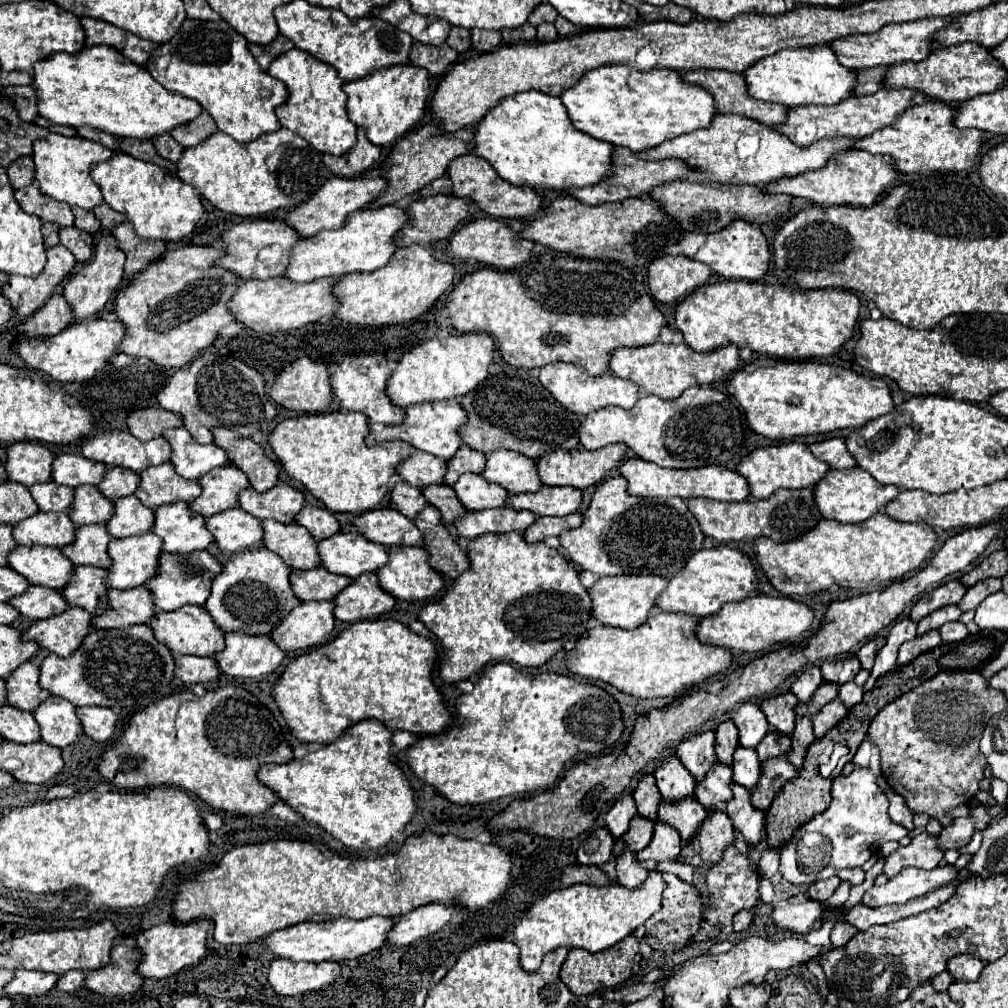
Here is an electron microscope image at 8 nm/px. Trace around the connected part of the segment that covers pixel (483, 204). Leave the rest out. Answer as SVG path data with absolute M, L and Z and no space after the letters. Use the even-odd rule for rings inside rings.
M465 154L455 158L447 168L447 176L453 182L453 196L469 198L479 206L481 212L497 220L531 220L543 208L543 198L533 188L513 188L513 184L505 184L505 180L501 180L479 156Z

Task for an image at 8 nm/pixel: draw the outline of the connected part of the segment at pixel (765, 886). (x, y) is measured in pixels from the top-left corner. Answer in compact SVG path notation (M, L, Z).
M759 878L760 899L764 904L769 904L774 897L774 887L771 882L764 878Z

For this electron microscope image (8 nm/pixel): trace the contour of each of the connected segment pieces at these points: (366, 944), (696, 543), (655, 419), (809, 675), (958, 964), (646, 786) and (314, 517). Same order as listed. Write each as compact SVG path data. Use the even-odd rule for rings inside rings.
M369 916L365 920L349 920L349 918L333 918L325 922L299 922L285 930L277 930L265 938L265 946L273 952L273 956L289 958L289 960L305 960L305 962L325 962L325 960L349 960L379 950L387 944L387 934L393 928L393 918L387 916Z
M623 476L601 482L583 514L581 526L559 534L563 554L581 570L599 576L655 574L663 578L677 574L685 560L701 550L703 538L705 534L685 500L629 496Z
M691 386L675 400L645 394L631 410L607 406L589 412L581 422L579 442L585 450L623 442L635 456L665 468L671 468L667 464L733 466L743 444L743 426L741 412L727 394L709 386Z
M807 666L799 676L797 680L791 684L791 692L801 700L811 700L813 692L817 690L817 686L823 682L823 676L821 676L821 670L817 666Z
M959 954L947 962L947 970L953 976L953 980L975 982L983 968L985 968L985 962L975 954Z
M643 774L635 792L633 792L633 798L635 798L635 804L637 804L637 810L641 816L645 816L647 820L657 820L657 804L661 802L661 794L659 794L659 788L655 784L655 778L653 774Z
M303 506L295 516L295 524L307 528L315 540L323 540L325 536L333 536L341 530L337 518L329 510L317 506Z

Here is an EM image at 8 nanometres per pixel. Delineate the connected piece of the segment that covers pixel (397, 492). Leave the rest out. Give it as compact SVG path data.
M397 482L391 488L391 504L397 512L401 512L403 516L409 516L413 520L413 516L417 516L417 512L421 512L421 508L429 506L425 496L421 496L419 488L413 488L405 482Z

